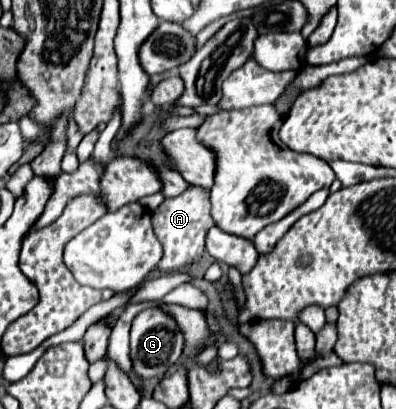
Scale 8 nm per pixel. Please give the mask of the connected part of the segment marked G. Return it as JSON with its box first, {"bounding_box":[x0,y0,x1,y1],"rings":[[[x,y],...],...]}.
{"bounding_box":[130,308,184,378],"rings":[[[148,308],[142,310],[134,320],[132,320],[132,330],[130,330],[130,358],[132,358],[132,370],[140,378],[164,378],[166,370],[170,370],[182,354],[184,348],[184,338],[178,328],[178,324],[162,310],[158,308]]]}

